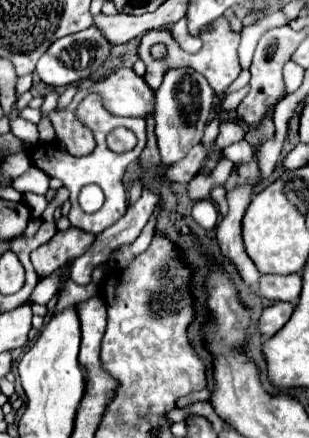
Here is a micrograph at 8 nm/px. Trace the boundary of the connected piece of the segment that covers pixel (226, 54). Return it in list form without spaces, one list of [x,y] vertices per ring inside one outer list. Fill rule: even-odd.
[[[224,17],[216,19],[214,23],[202,27],[200,31],[200,39],[202,39],[202,49],[196,53],[196,55],[188,55],[184,49],[180,49],[180,45],[176,45],[174,41],[174,35],[172,31],[168,29],[156,29],[156,31],[148,31],[142,41],[140,41],[140,47],[138,47],[138,57],[146,63],[146,75],[144,75],[144,81],[148,83],[148,87],[152,87],[154,91],[160,87],[162,83],[162,75],[164,71],[173,67],[188,67],[195,71],[200,71],[206,75],[208,83],[212,85],[212,89],[216,93],[222,93],[224,89],[228,89],[228,85],[240,75],[240,63],[238,63],[238,43],[240,43],[240,35],[238,33],[232,33],[228,21]],[[154,43],[167,44],[167,59],[163,61],[156,61],[150,57],[150,47]]]

